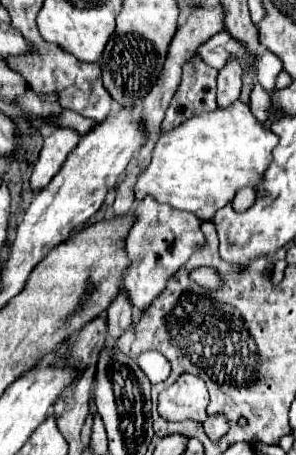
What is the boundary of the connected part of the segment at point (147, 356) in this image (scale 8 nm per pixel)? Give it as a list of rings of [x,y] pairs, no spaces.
[[[148,351],[148,353],[138,355],[138,365],[152,383],[164,381],[170,375],[170,363],[164,361],[164,355],[156,353],[156,351]]]

